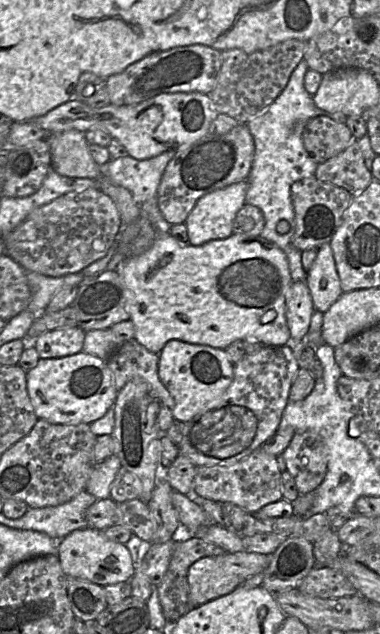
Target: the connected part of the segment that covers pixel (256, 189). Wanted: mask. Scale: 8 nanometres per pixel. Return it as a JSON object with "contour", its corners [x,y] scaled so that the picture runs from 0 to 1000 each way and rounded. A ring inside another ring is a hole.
{"contour":[[[800,93],[789,96],[747,142],[697,175],[647,196],[666,215],[671,238],[663,265],[650,281],[645,320],[674,325],[689,333],[697,355],[684,372],[729,386],[753,401],[768,442],[800,445],[808,431],[792,412],[795,396],[768,385],[779,350],[763,297],[779,285],[829,278],[837,257],[803,237],[795,208],[811,189],[832,183],[858,183],[892,194],[911,192],[911,183],[903,180],[868,178],[829,166],[824,151],[800,137],[800,121],[811,109],[805,96]],[[737,347],[755,349],[763,355],[763,363],[745,371],[726,363],[726,353]]]}

